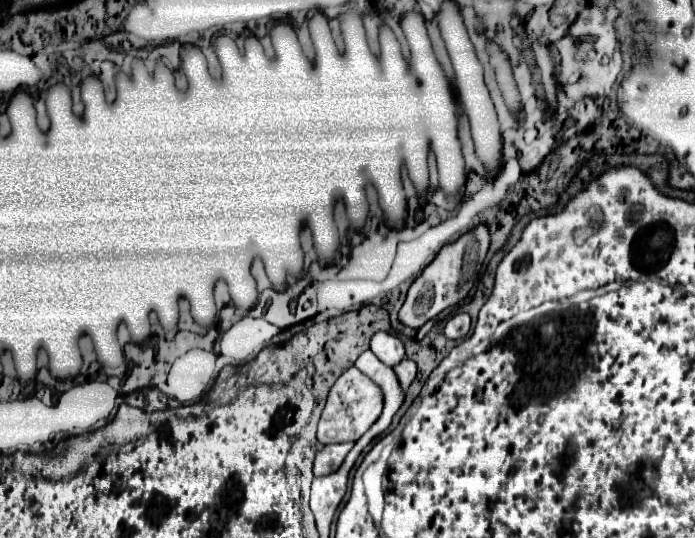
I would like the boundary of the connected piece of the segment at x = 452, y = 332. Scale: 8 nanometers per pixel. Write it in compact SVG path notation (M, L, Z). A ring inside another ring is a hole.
M456 314L444 326L444 336L450 340L460 340L468 334L468 330L470 330L470 316L468 314Z

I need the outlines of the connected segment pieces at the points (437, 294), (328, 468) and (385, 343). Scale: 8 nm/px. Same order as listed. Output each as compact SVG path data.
M478 224L474 230L462 234L452 244L442 246L442 250L436 254L436 258L412 282L408 296L406 296L406 302L398 314L400 322L406 326L412 326L412 328L420 328L430 318L440 314L444 308L454 306L460 300L464 300L478 278L478 268L482 266L482 262L486 258L488 246L490 246L490 230L486 224Z
M344 442L344 444L328 444L324 446L314 460L314 476L326 476L330 472L336 472L340 468L340 464L344 462L348 450L352 450L352 442Z
M376 332L370 340L370 350L388 366L396 366L404 358L404 342L390 332Z

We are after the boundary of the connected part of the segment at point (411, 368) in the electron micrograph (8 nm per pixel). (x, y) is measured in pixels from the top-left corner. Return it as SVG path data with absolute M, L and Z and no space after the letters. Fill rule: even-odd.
M404 358L404 360L394 368L394 372L396 372L402 388L408 390L408 386L412 384L412 380L414 380L414 376L416 376L416 362L410 360L410 358Z

